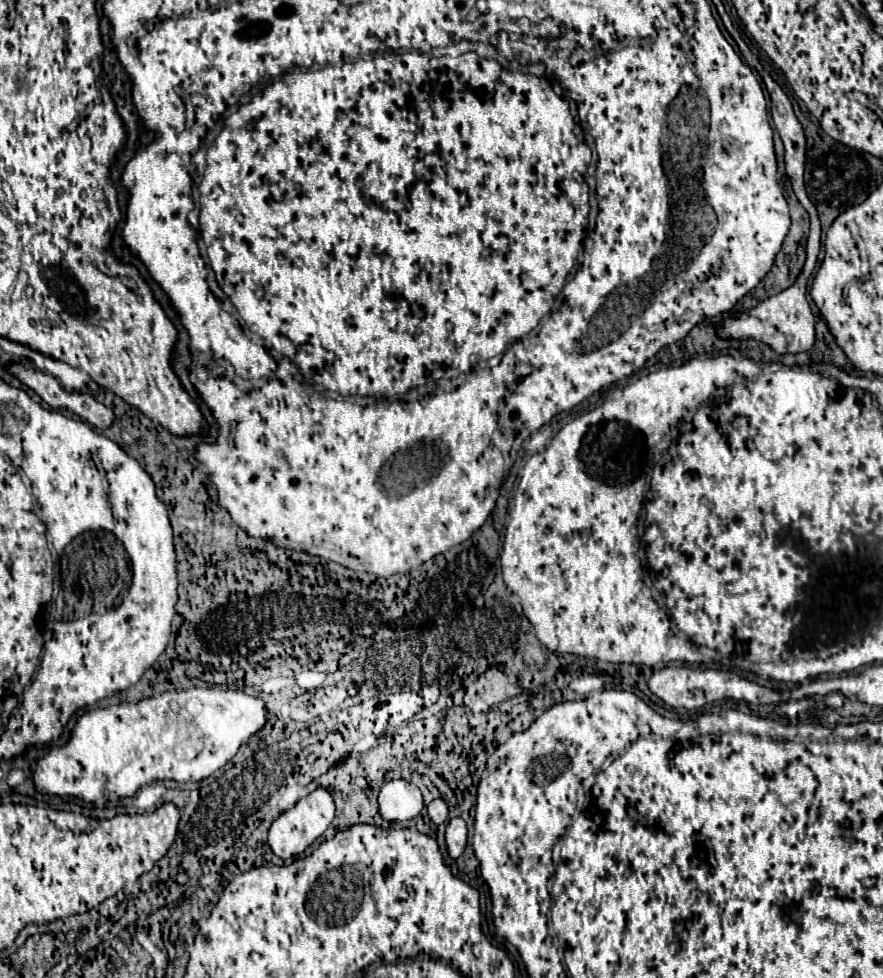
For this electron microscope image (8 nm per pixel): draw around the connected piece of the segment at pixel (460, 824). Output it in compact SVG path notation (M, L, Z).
M455 817L447 823L447 833L445 833L445 839L447 839L447 849L449 849L449 855L453 859L457 859L465 845L467 845L467 825L461 817Z

